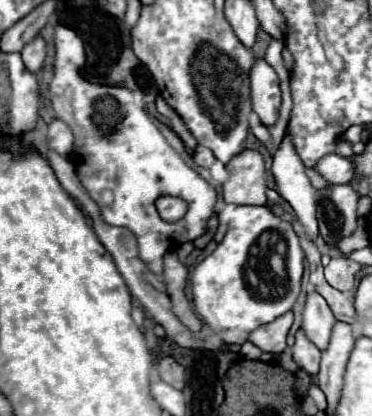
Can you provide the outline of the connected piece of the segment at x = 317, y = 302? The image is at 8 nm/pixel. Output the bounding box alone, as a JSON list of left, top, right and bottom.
[302,292,336,350]

